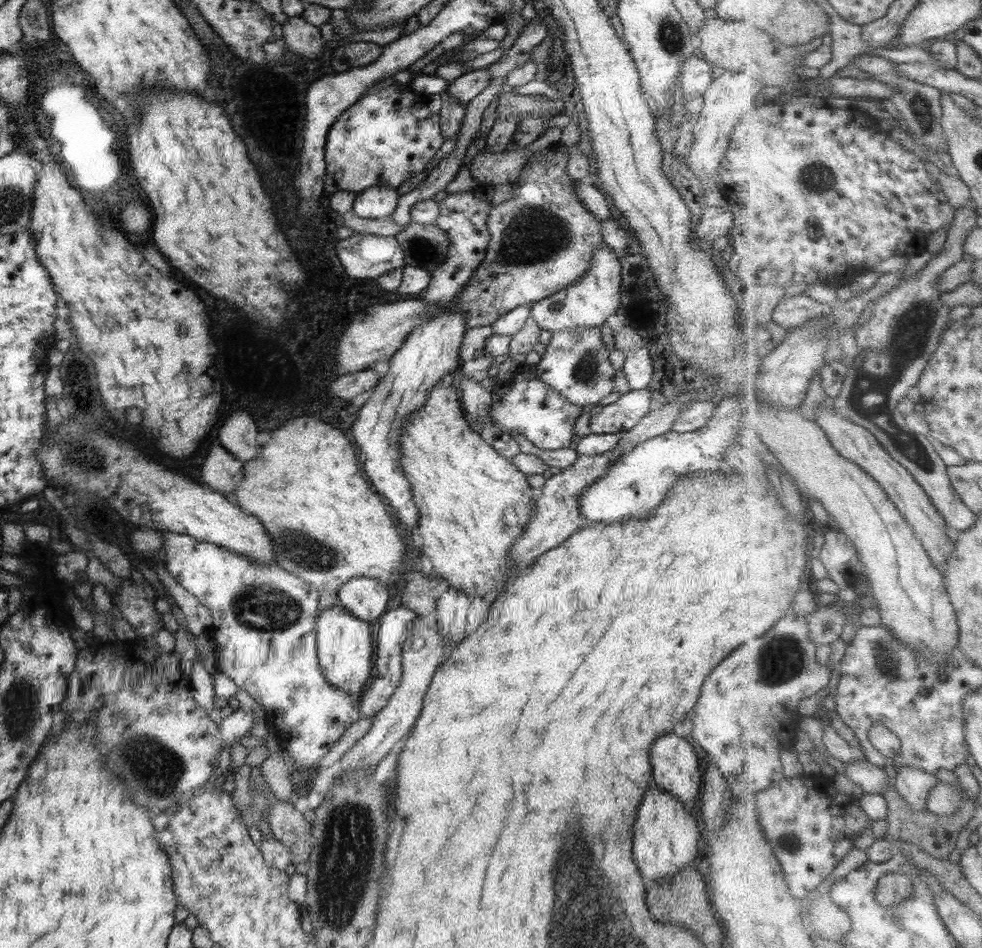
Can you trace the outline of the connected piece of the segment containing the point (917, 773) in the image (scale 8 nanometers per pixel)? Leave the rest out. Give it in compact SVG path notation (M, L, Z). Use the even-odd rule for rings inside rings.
M904 766L898 769L898 772L895 784L898 791L902 793L902 797L914 809L928 810L932 791L940 783L939 776L914 766Z

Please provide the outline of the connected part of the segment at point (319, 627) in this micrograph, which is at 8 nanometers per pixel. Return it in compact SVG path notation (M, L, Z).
M340 604L322 611L316 621L317 655L319 667L334 688L360 698L372 676L372 637L370 622L346 613Z

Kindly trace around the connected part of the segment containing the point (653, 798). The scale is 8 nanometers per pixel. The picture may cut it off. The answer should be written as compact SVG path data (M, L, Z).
M651 782L654 790L646 790L633 826L633 859L646 880L661 882L681 868L698 865L698 826L683 803Z

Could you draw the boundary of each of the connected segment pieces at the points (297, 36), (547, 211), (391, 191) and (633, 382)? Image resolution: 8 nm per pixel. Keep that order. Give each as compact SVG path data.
M288 17L284 23L283 45L304 58L320 58L329 46L319 27L306 22L300 17Z
M560 144L554 148L548 147L542 149L539 153L536 153L534 157L530 157L526 161L520 176L513 184L513 191L511 192L512 197L497 206L492 205L490 210L487 212L488 218L486 219L486 226L490 233L490 240L486 247L484 260L482 261L482 264L476 268L473 276L470 277L469 283L466 284L466 290L462 290L462 294L458 294L458 298L456 298L456 302L454 302L454 309L456 309L455 312L461 312L464 315L464 321L466 321L468 328L491 326L506 312L515 310L523 305L531 306L534 302L546 299L546 297L558 293L558 291L562 289L568 288L568 286L574 283L575 280L578 280L581 276L585 275L585 272L592 264L592 255L594 250L599 246L603 246L603 243L605 243L602 240L604 234L601 233L601 224L603 223L603 220L599 219L593 212L590 212L578 198L575 189L575 181L573 181L566 173L569 154L565 153L562 150L562 147L564 146L561 146Z
M370 187L357 195L353 202L356 215L367 219L385 219L395 213L399 192L392 187Z
M646 345L635 348L626 355L622 371L628 380L631 390L644 390L652 382L654 366Z

